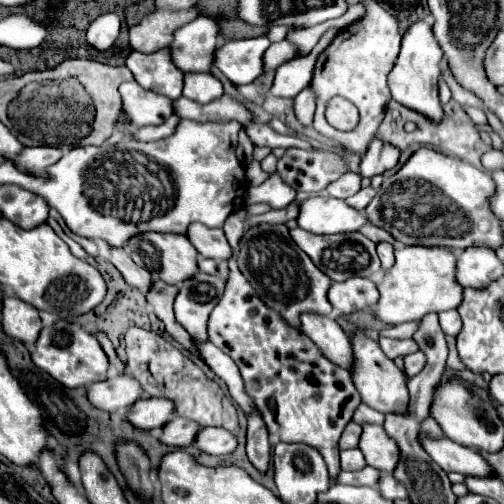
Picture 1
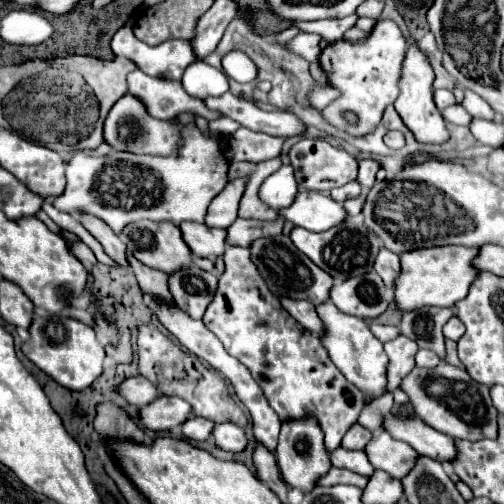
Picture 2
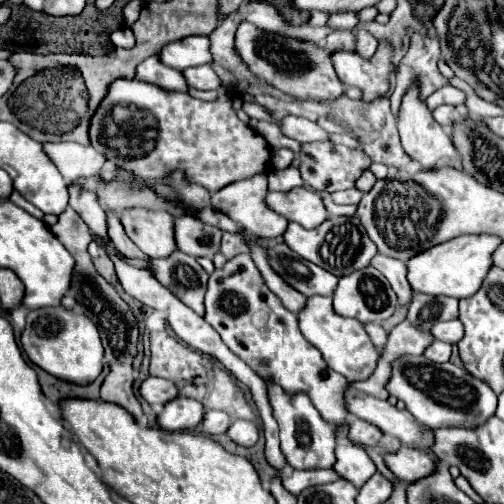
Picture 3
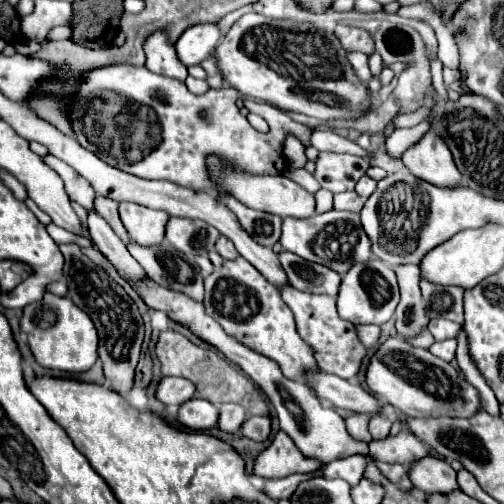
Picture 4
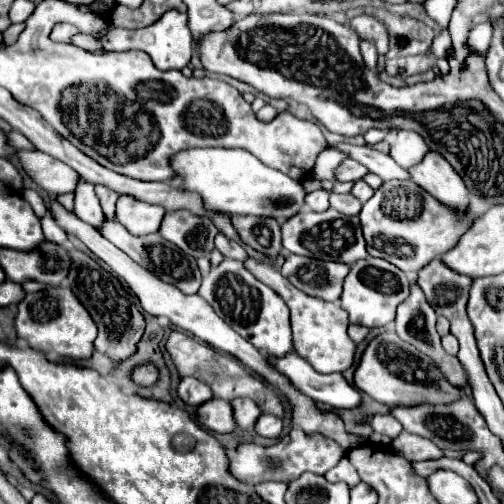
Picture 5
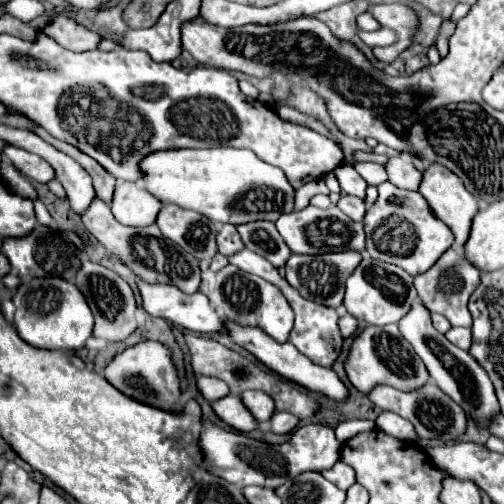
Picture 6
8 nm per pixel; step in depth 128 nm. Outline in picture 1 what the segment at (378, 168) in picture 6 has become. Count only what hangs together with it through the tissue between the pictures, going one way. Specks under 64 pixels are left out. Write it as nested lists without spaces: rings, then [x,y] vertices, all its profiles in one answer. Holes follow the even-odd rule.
[[[288,148],[278,160],[278,174],[294,188],[308,194],[324,190],[348,170],[346,160],[330,150]]]

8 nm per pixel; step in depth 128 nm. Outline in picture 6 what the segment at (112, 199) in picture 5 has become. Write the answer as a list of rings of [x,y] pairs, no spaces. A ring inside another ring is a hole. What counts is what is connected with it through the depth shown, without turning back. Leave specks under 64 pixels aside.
[[[46,134],[44,140],[56,148],[60,148],[64,154],[72,156],[76,162],[80,162],[80,166],[86,168],[86,172],[92,176],[92,184],[94,184],[94,192],[98,198],[102,198],[106,204],[112,202],[112,194],[114,194],[114,178],[90,156],[84,156],[84,152],[76,150],[72,144],[64,144],[62,140],[56,140],[54,136]]]

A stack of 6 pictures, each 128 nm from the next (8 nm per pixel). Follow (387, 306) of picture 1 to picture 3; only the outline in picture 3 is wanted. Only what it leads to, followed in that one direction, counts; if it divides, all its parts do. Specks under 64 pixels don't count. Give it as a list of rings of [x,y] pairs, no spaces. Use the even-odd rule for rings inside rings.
[[[466,234],[420,252],[418,256],[408,260],[408,280],[412,284],[412,290],[432,296],[440,294],[452,298],[472,296],[482,286],[488,268],[492,268],[492,252],[500,244],[502,240],[492,234]]]

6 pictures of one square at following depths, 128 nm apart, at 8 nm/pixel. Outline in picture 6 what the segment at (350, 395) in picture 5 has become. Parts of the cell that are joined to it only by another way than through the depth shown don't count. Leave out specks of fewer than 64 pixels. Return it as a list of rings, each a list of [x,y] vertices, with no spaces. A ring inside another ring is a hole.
[[[224,320],[224,324],[228,324],[228,336],[240,344],[242,348],[246,348],[248,352],[252,352],[262,364],[266,364],[270,370],[274,370],[276,374],[280,374],[286,380],[292,380],[304,388],[308,388],[310,392],[322,392],[332,400],[344,400],[348,396],[346,386],[340,382],[340,378],[336,376],[336,372],[332,368],[320,368],[318,364],[312,364],[312,360],[308,360],[304,354],[298,352],[298,348],[290,342],[278,344],[276,340],[272,340],[262,328],[248,328],[248,326],[240,326],[240,324],[232,324],[230,320]]]

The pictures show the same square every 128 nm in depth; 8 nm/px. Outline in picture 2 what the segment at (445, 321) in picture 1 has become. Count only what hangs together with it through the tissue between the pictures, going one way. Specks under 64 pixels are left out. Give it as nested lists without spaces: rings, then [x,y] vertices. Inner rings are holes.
[[[452,316],[452,318],[444,324],[444,336],[450,338],[450,340],[460,340],[462,334],[464,334],[464,324],[462,324],[456,316]]]

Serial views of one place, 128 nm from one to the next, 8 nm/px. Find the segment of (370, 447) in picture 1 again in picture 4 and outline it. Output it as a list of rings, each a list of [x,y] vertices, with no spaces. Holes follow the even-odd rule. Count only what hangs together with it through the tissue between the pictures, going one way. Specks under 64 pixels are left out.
[[[428,456],[412,462],[410,480],[426,494],[450,494],[454,490],[460,490],[454,468],[438,456]]]

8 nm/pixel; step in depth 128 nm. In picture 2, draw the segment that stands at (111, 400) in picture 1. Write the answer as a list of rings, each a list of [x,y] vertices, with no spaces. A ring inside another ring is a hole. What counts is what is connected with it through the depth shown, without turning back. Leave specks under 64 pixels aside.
[[[136,376],[136,378],[124,380],[122,386],[120,386],[120,394],[122,394],[130,404],[136,404],[138,408],[150,404],[154,398],[160,396],[158,388],[156,388],[150,380],[144,380],[144,376]]]

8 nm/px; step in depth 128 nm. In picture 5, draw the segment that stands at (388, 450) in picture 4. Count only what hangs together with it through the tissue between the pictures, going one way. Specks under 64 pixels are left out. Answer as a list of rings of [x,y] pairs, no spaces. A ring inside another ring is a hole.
[[[402,432],[392,442],[392,450],[400,452],[400,456],[404,456],[404,458],[408,458],[412,462],[418,462],[418,460],[438,460],[438,458],[444,456],[444,452],[432,440],[426,440],[422,436],[408,434],[408,432]]]

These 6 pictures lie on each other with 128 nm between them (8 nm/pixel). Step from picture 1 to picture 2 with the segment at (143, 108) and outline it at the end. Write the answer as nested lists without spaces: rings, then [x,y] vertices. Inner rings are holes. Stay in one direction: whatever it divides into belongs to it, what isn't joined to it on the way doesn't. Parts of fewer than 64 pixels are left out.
[[[140,68],[130,72],[128,90],[134,96],[138,96],[146,104],[148,112],[158,120],[170,120],[186,110],[192,110],[192,112],[204,116],[206,120],[220,118],[218,112],[212,112],[206,108],[204,100],[188,96],[178,80],[148,76],[148,74],[140,72]]]

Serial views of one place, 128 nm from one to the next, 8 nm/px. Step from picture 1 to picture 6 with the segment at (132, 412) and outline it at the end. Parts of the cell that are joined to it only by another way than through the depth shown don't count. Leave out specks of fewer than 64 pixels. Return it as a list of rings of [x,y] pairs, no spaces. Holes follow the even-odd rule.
[[[224,396],[220,400],[216,400],[212,404],[214,412],[234,430],[238,432],[252,432],[256,430],[260,424],[256,422],[256,418],[252,416],[252,412],[248,412],[248,408],[244,408],[244,402],[240,400],[240,396]]]

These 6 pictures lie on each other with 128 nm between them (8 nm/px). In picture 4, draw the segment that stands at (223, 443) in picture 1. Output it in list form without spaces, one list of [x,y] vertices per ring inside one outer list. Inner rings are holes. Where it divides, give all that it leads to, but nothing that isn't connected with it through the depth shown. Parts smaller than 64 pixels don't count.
[[[250,416],[244,422],[244,428],[240,428],[240,432],[246,438],[252,438],[256,442],[264,442],[270,436],[270,430],[272,430],[270,416]]]

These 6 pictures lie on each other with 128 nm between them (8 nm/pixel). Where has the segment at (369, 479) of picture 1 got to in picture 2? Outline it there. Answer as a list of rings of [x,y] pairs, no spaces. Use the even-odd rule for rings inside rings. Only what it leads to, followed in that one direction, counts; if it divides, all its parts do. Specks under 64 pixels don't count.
[[[330,468],[328,474],[320,478],[320,486],[334,486],[334,484],[350,484],[350,486],[364,488],[368,484],[368,478],[344,468]]]

